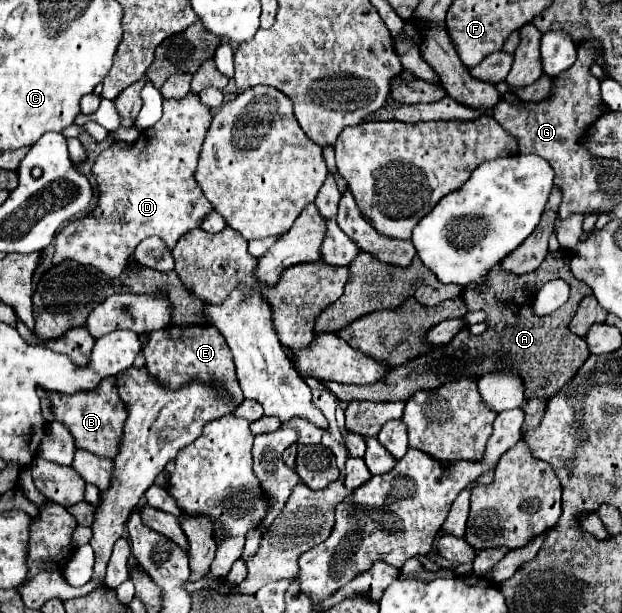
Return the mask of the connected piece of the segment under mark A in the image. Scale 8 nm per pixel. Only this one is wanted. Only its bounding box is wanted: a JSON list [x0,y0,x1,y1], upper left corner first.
[325,250,591,402]

